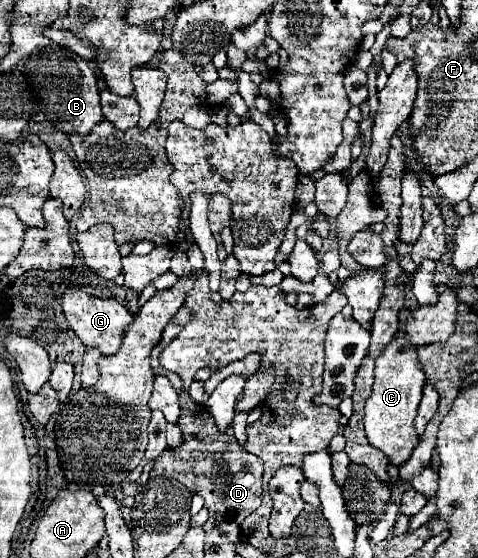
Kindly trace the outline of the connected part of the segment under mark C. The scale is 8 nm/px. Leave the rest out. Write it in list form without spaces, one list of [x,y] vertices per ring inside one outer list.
[[[397,336],[381,356],[375,360],[375,382],[371,386],[371,396],[365,402],[365,434],[369,442],[387,454],[389,462],[401,466],[409,460],[413,448],[419,444],[419,436],[415,432],[413,420],[417,414],[417,406],[421,402],[421,390],[425,386],[425,372],[417,358],[417,352],[411,344]]]

